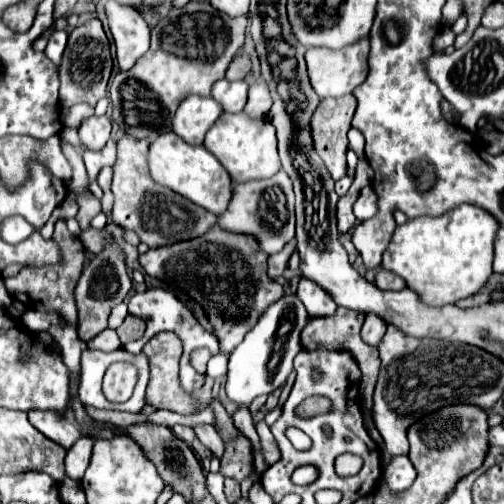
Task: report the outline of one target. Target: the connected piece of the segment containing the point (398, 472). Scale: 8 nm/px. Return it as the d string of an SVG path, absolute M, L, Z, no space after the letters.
M394 456L384 470L384 480L392 492L402 492L410 488L410 484L416 480L416 470L408 456Z

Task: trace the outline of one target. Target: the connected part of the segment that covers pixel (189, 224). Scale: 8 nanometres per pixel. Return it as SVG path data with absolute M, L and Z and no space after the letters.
M124 136L118 140L118 160L114 164L114 208L112 208L112 222L134 230L144 244L150 248L168 246L182 240L192 240L208 232L216 222L218 216L212 212L196 206L188 198L174 194L172 190L156 184L148 172L148 140L134 140L132 136Z

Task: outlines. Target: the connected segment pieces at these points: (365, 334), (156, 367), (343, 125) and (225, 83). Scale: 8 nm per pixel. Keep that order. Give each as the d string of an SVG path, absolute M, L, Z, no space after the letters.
M368 316L364 320L364 326L362 326L362 340L368 344L368 346L378 346L382 342L382 336L386 332L386 324L382 320L378 320L378 316Z
M160 332L156 334L144 348L142 352L148 356L148 364L150 364L150 380L146 386L146 404L154 406L154 408L166 408L178 414L192 414L192 410L196 408L196 402L190 394L182 392L180 384L178 384L178 360L182 356L182 342L174 332Z
M352 94L340 98L324 98L310 120L312 144L318 156L324 160L324 166L334 180L346 176L346 150L350 122L356 110L356 98Z
M218 80L212 86L212 98L224 108L224 112L242 112L246 104L246 92L248 84L244 80L230 82L230 80Z

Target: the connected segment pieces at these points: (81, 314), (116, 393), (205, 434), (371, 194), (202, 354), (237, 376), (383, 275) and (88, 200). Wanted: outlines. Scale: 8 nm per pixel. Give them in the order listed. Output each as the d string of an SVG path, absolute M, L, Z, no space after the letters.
M112 242L104 252L92 258L88 268L84 268L82 278L76 286L76 306L78 306L78 336L80 340L88 342L98 332L102 332L108 326L108 314L112 306L120 304L124 296L130 292L132 280L124 264L124 252L118 248L116 242Z
M126 362L112 364L104 374L104 396L110 402L124 402L132 396L136 384L136 368Z
M198 424L198 426L194 426L194 432L196 432L198 440L200 440L210 452L222 456L222 452L224 452L224 442L222 442L222 438L218 436L218 432L214 430L214 426L210 426L210 424Z
M370 186L360 192L360 198L354 204L354 216L358 222L364 222L376 214L376 200L376 192Z
M199 348L192 352L190 362L194 369L201 374L206 373L206 365L211 356L210 351L207 348Z
M286 294L274 304L270 304L254 328L244 336L244 340L232 350L228 362L228 398L236 406L250 406L250 402L260 394L270 394L274 388L282 386L292 372L292 360L302 350L300 332L308 322L308 312L296 294Z
M378 268L376 276L374 276L374 284L382 290L402 290L402 288L406 288L406 284L400 276L396 276L396 274L392 274L384 268Z
M92 194L82 196L82 198L78 200L80 210L78 210L78 214L76 214L76 220L80 222L80 228L90 226L90 220L98 214L98 204L100 204L100 202L98 202L96 197L92 196Z

